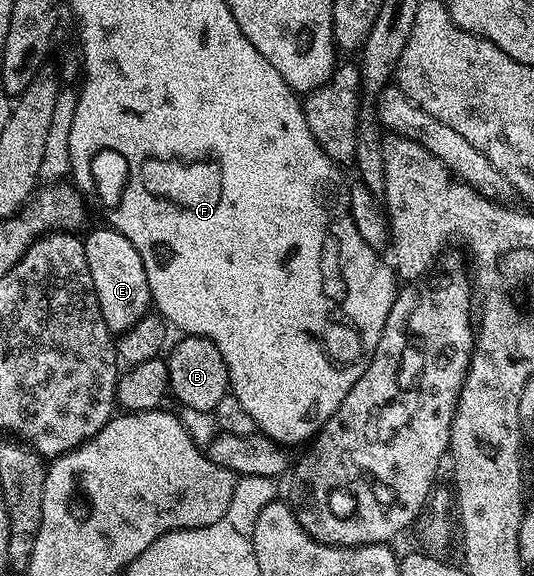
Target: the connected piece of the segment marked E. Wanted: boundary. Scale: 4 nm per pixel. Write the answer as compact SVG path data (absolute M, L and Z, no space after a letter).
M105 227L96 229L83 238L86 263L90 267L90 279L98 295L98 307L106 327L114 335L125 333L138 319L149 312L152 305L150 283L146 279L146 267L142 267L142 255L134 251L134 243L118 230Z

